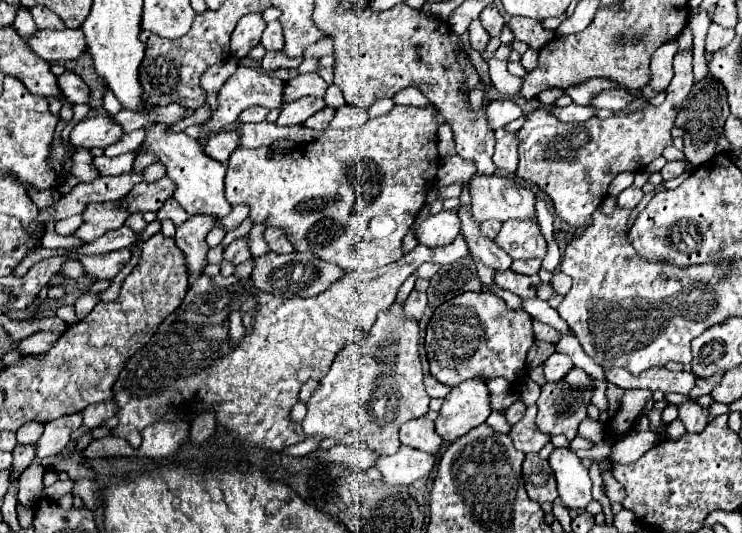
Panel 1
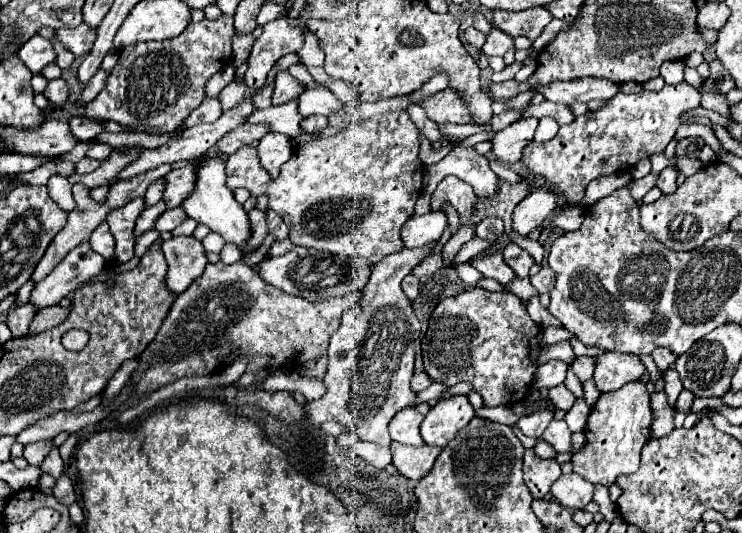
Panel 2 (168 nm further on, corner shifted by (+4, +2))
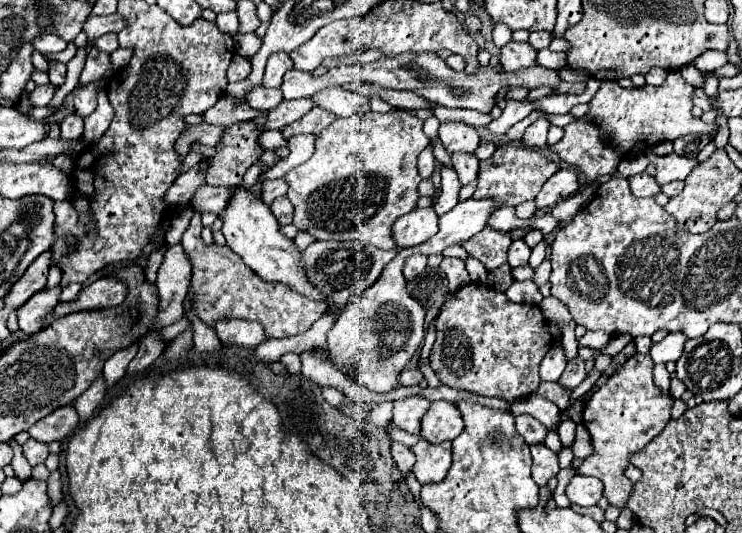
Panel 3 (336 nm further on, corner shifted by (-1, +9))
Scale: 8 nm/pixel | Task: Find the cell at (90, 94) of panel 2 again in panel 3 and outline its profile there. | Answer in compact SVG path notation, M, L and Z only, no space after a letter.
M119 47L115 53L111 53L111 63L113 63L115 69L119 71L119 69L123 69L123 67L129 63L131 57L133 57L133 49L123 49L123 47Z

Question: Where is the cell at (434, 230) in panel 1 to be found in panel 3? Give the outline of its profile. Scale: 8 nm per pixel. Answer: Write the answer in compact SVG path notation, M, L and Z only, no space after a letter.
M433 207L413 209L411 213L397 219L397 223L393 223L393 239L397 243L397 249L425 243L429 237L433 237L435 231L437 231L437 215Z

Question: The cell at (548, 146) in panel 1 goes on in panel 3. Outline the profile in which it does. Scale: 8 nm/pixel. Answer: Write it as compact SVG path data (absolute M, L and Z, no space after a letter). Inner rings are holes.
M669 71L665 85L659 87L647 85L643 89L623 89L617 81L603 81L601 89L589 103L589 113L567 125L565 137L549 147L549 151L583 171L587 185L591 185L597 177L611 175L625 153L647 151L655 143L675 141L683 135L707 135L713 139L719 131L719 125L707 125L691 115L694 91L695 87L687 83L679 71ZM607 139L611 145L607 145Z

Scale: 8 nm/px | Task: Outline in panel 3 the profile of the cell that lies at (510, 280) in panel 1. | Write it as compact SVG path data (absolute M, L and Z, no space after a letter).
M485 227L469 241L461 243L461 247L475 259L479 259L489 271L507 263L507 249L511 245L509 233L497 231L493 227Z

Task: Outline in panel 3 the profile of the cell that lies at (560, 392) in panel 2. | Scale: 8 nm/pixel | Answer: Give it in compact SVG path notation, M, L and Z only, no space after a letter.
M575 357L567 363L567 369L563 373L563 377L559 379L559 385L563 387L569 387L569 389L575 389L583 379L587 377L587 371L585 371L585 361L581 357Z

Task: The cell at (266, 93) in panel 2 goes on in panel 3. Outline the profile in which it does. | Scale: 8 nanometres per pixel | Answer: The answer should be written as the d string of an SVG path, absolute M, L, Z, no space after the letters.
M277 51L277 55L271 55L267 59L267 69L263 77L263 87L279 87L283 81L285 71L293 69L293 59L285 51Z

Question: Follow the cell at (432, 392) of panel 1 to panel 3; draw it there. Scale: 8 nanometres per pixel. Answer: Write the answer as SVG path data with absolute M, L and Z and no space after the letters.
M405 369L399 375L399 385L419 385L423 379L423 373L419 369Z

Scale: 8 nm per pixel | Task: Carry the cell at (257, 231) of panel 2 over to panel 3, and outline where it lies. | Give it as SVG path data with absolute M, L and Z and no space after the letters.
M275 179L275 181L265 181L263 183L263 193L261 193L261 199L265 205L269 205L273 199L281 197L287 193L287 183L285 179Z

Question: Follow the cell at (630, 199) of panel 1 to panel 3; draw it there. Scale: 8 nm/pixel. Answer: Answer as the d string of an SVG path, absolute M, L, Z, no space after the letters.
M671 153L671 155L665 155L665 157L655 157L653 163L657 165L655 179L657 179L659 185L677 181L677 179L685 179L693 171L693 167L699 165L697 159L681 157L677 153Z

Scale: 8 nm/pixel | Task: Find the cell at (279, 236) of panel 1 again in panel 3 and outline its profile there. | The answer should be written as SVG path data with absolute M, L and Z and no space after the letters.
M277 197L269 207L271 207L271 211L275 213L275 217L277 217L277 221L281 225L289 225L291 223L291 219L293 219L293 205L289 203L287 197Z

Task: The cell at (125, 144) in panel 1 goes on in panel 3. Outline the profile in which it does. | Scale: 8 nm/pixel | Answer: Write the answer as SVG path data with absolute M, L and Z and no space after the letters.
M101 87L97 93L97 109L89 115L89 119L85 119L83 139L87 141L87 145L93 145L99 141L99 137L107 131L111 119L113 119L113 107L107 99L105 87Z

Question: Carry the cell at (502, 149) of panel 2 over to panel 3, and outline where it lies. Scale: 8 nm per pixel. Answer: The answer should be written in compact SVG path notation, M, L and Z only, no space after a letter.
M541 115L541 117L537 117L537 119L527 127L527 131L525 131L525 135L523 135L521 141L523 141L527 147L537 147L537 149L541 149L541 147L547 145L547 131L549 131L549 127L551 127L551 121L547 119L547 115Z

